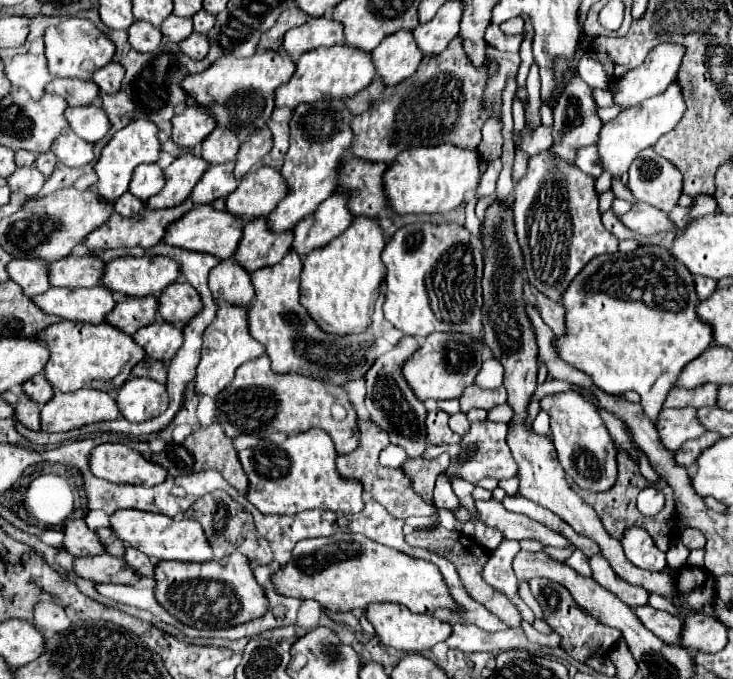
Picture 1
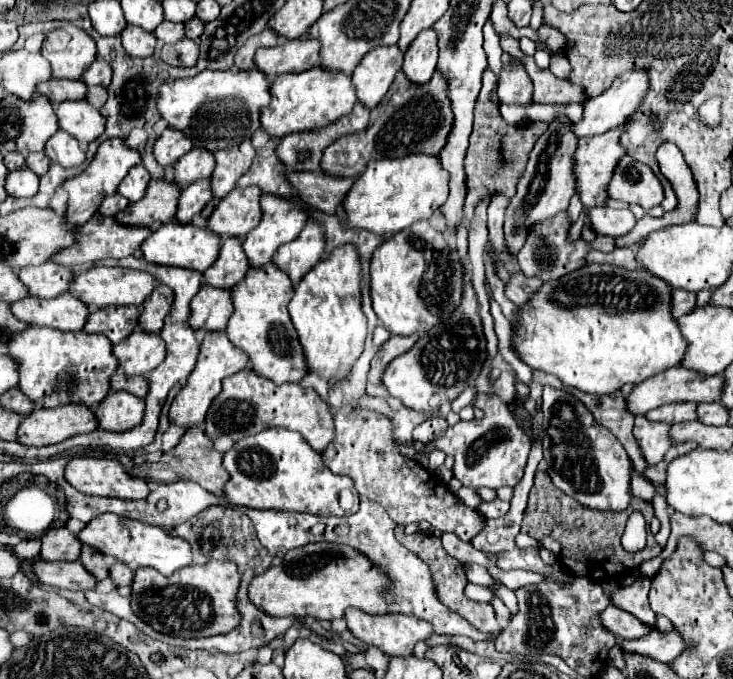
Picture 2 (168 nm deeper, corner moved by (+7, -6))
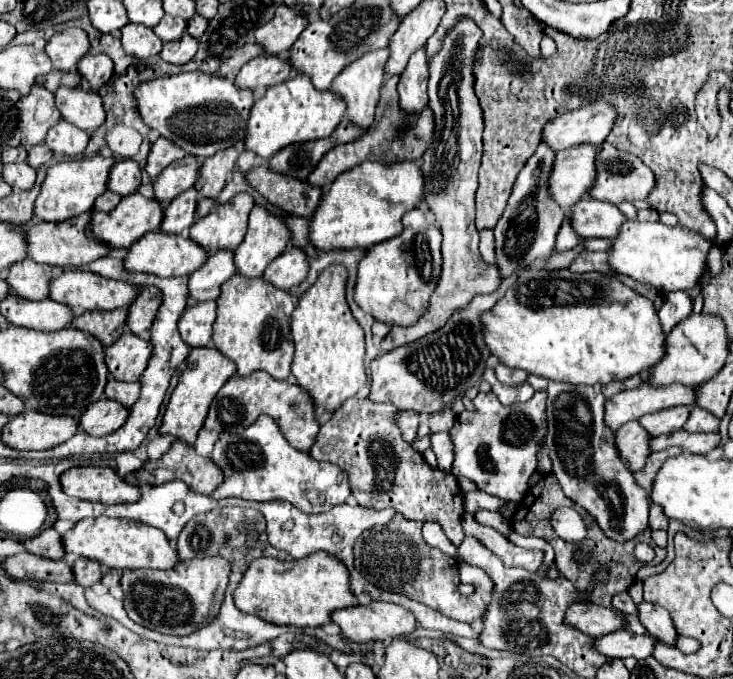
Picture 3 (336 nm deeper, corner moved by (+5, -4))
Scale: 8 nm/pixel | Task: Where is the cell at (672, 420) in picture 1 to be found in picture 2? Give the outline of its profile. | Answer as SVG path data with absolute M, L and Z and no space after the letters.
M638 415L634 419L634 437L642 451L642 457L646 459L646 465L652 467L660 463L664 453L670 449L672 443L670 443L668 431L670 431L670 425L650 423L644 415Z

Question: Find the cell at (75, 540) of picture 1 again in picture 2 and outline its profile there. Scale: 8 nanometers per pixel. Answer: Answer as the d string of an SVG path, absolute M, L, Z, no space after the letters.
M52 527L40 541L40 557L44 561L76 561L80 557L82 543L66 527Z

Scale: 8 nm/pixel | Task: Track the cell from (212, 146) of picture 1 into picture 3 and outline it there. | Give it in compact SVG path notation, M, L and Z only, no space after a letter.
M186 155L172 165L168 165L154 181L154 197L168 205L176 195L194 187L200 175L200 161L194 155Z

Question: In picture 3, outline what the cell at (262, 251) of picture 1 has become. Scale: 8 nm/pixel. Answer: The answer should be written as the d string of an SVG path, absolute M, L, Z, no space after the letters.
M218 249L214 255L208 257L208 261L190 275L190 297L196 301L208 301L216 299L220 295L220 287L228 277L236 273L232 251Z

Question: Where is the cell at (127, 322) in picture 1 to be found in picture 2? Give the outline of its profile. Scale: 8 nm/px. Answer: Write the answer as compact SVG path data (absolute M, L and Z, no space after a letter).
M106 307L88 315L84 331L102 333L112 345L116 345L136 329L138 317L138 307Z

